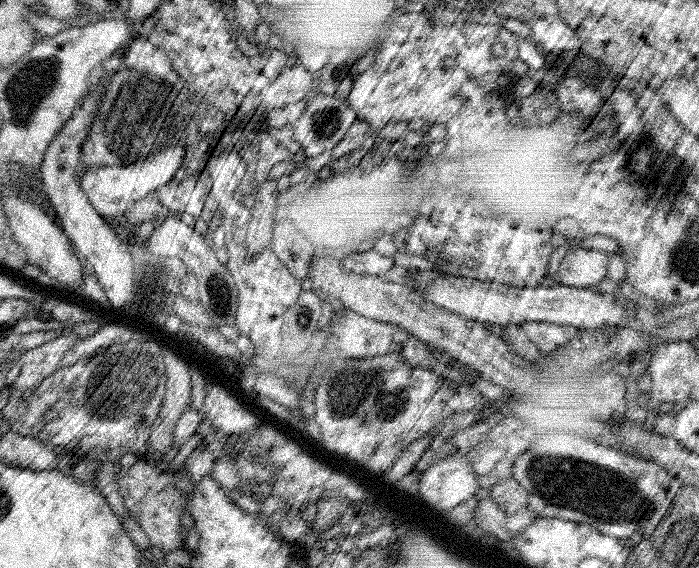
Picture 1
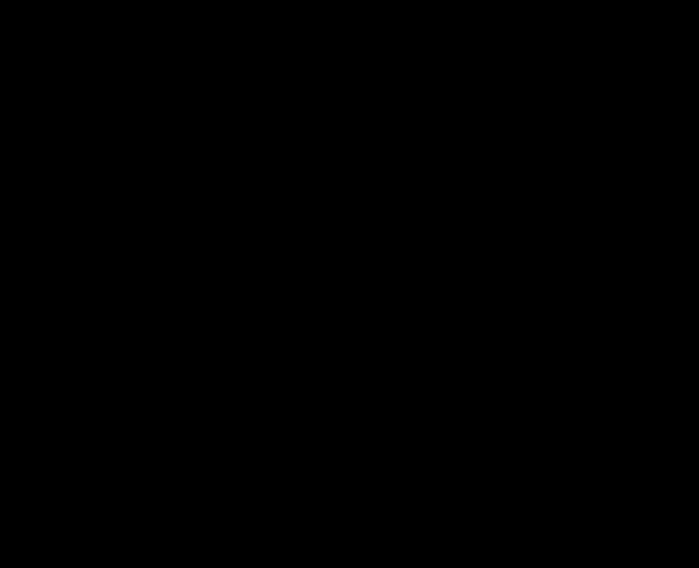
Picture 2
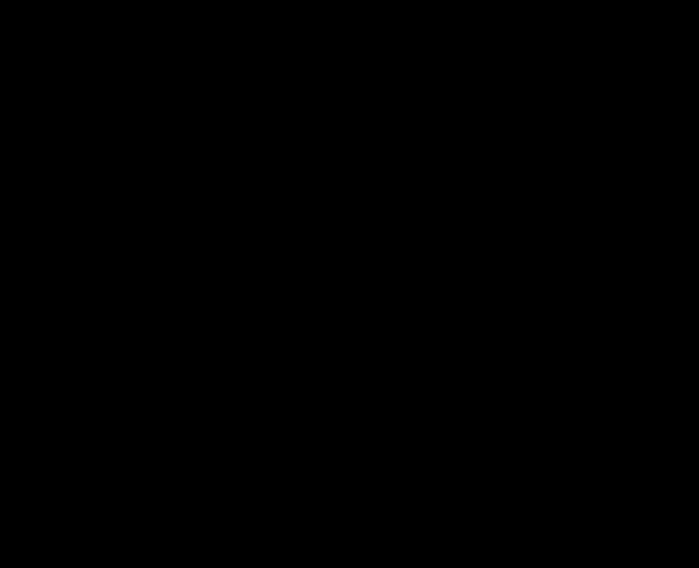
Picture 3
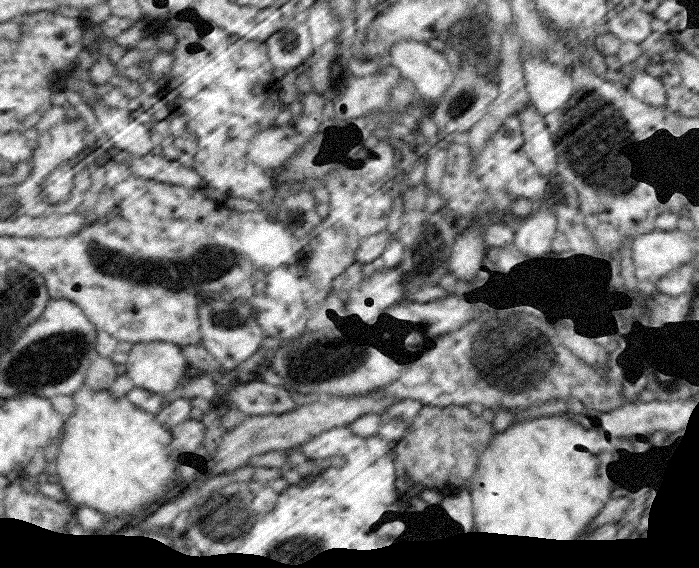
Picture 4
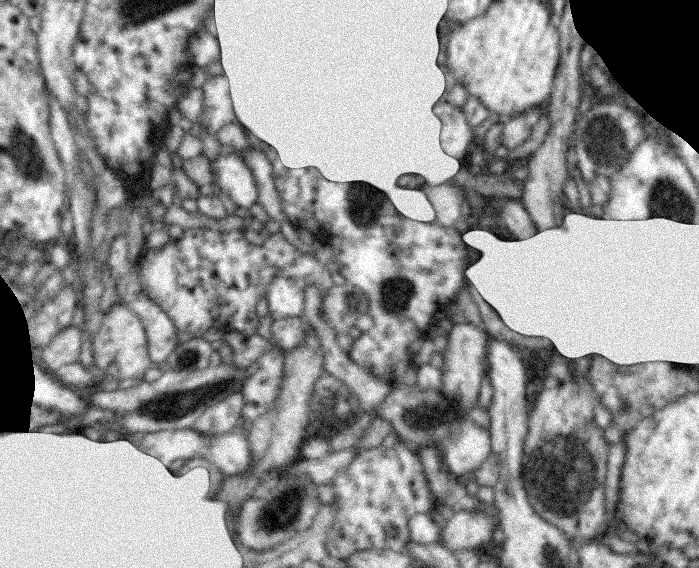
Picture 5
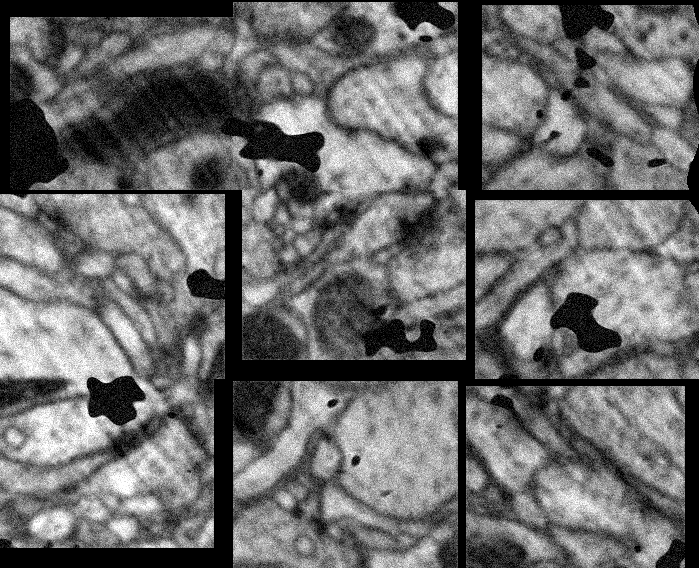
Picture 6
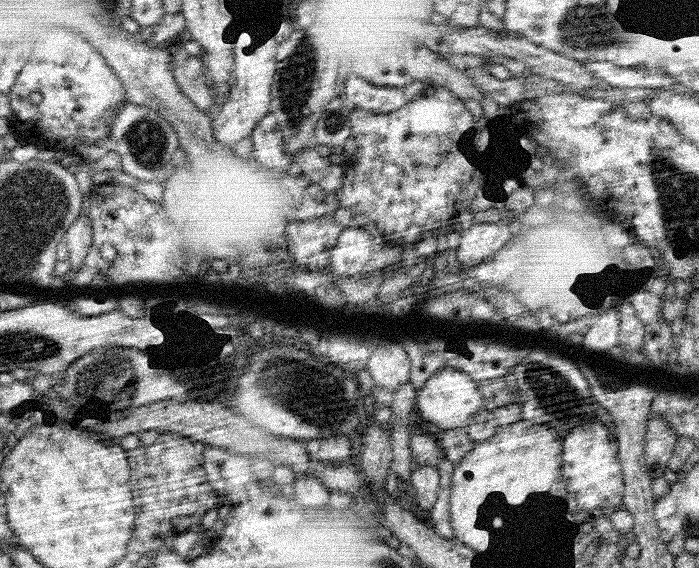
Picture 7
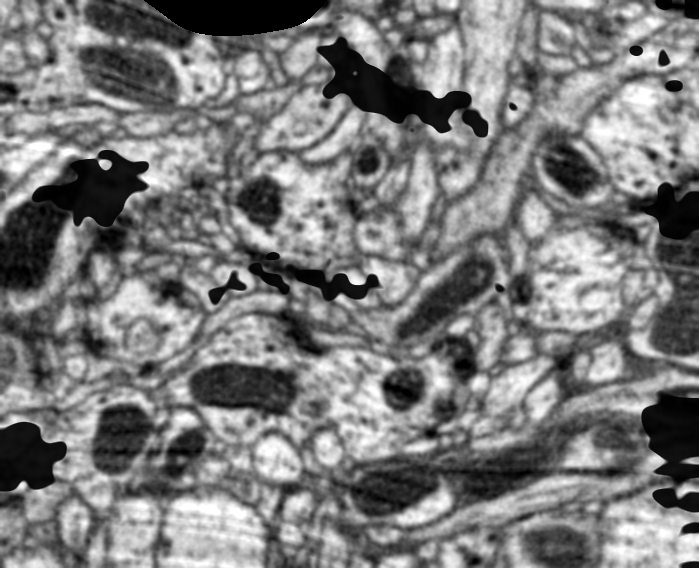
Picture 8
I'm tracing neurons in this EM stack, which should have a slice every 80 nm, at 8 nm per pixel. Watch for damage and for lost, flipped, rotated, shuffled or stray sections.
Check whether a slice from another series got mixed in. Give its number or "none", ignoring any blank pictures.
6

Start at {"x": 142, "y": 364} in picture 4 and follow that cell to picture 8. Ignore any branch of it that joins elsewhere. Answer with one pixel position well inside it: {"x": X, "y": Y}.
{"x": 275, "y": 461}

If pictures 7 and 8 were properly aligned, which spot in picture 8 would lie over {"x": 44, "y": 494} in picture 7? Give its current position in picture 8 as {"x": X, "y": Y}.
{"x": 690, "y": 553}

